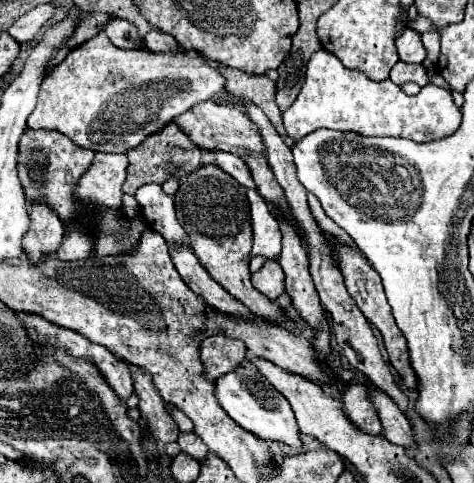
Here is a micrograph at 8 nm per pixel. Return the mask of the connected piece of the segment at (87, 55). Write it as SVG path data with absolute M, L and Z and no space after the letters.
M105 33L95 35L87 43L71 49L67 57L43 79L39 101L35 111L29 115L27 127L31 129L55 129L67 135L75 145L101 151L101 153L125 153L131 147L137 147L147 135L163 129L173 121L175 115L185 113L195 103L205 99L215 99L225 87L221 71L215 61L205 59L205 55L195 51L169 51L153 53L147 49L119 49L107 39Z

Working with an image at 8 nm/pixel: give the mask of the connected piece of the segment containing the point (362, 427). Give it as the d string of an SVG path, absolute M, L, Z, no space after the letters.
M347 385L341 391L341 405L347 419L363 433L379 435L381 433L381 421L377 417L377 411L367 399L363 385Z

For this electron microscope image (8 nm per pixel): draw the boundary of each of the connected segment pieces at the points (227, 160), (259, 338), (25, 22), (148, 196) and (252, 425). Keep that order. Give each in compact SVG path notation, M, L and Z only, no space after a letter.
M211 151L211 153L215 157L217 167L221 167L225 173L229 173L233 179L237 179L241 185L255 189L251 173L249 173L249 169L247 169L247 165L245 165L245 161L241 157L229 155L227 151Z
M207 305L205 313L203 313L203 319L205 319L205 331L201 333L201 337L205 339L207 335L213 335L213 333L223 333L227 337L233 337L233 339L239 339L247 345L247 355L249 357L263 357L275 365L279 365L281 369L285 371L291 371L291 373L299 373L299 375L305 375L309 379L315 379L319 383L329 383L331 381L331 373L325 373L317 361L315 361L315 355L313 355L313 347L311 347L311 341L287 331L285 327L277 325L277 323L271 323L267 319L261 319L261 317L253 317L253 319L237 319L233 315L225 315L225 313L219 313L215 311L213 307Z
M47 3L47 5L37 5L33 7L33 11L27 11L25 15L21 15L21 19L17 19L13 23L13 27L7 29L7 33L17 39L19 43L27 43L31 41L39 29L43 27L43 23L53 15L53 5Z
M151 183L151 185L139 187L139 191L135 193L135 199L139 201L141 215L151 229L159 231L165 237L165 241L169 241L174 246L185 245L192 249L187 233L177 223L173 197L165 195L161 191L161 185Z
M241 363L233 371L215 379L213 385L215 385L215 399L237 425L245 427L247 431L255 433L261 439L277 439L285 441L291 447L301 447L299 429L291 405L277 389L271 387L271 383L255 367Z

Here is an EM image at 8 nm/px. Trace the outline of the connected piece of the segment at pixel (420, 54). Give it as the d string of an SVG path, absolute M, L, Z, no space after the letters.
M407 29L395 43L397 43L399 57L405 63L423 63L425 61L427 51L425 51L425 47L421 43L421 35L419 33L413 33L411 29Z

